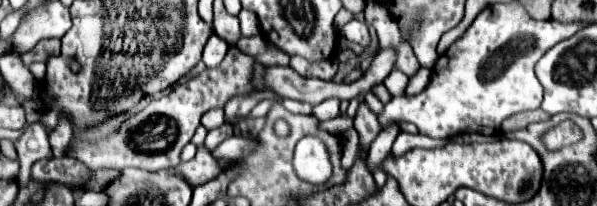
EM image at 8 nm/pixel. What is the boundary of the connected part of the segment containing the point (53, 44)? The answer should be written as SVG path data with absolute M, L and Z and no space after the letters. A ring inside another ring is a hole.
M50 38L50 40L40 40L32 50L24 52L20 60L24 62L24 66L30 66L32 62L46 62L48 56L58 56L58 54L60 54L60 40Z

